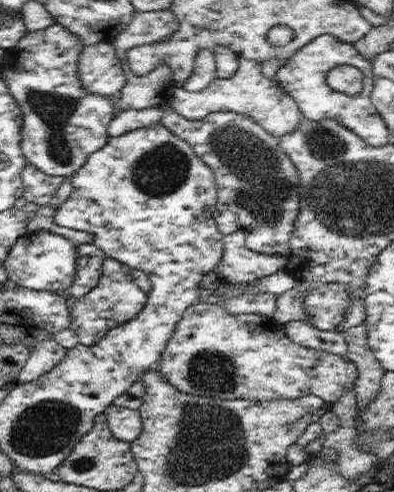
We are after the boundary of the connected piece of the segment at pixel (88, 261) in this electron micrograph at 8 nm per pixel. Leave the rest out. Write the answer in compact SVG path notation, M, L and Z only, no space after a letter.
M93 243L76 245L78 252L75 280L70 286L71 298L79 300L87 294L99 280L102 273L102 264L105 253Z

